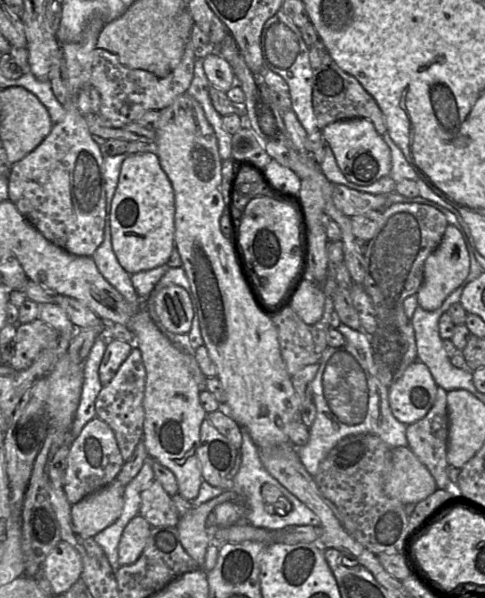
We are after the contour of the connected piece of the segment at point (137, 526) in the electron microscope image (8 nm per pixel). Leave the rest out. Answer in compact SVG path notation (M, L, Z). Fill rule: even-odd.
M138 514L124 528L118 545L118 562L120 566L135 563L140 557L152 526Z

